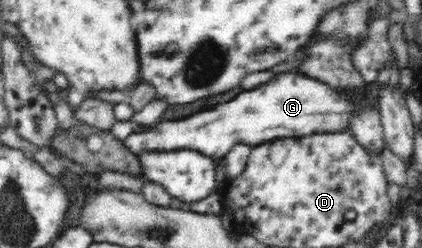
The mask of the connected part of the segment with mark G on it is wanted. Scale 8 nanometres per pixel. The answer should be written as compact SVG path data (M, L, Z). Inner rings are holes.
M288 71L271 79L267 85L239 93L233 101L221 103L213 111L187 115L183 121L163 121L149 129L135 131L122 144L138 157L196 151L217 163L226 163L227 167L227 157L236 145L254 148L279 138L303 138L319 131L339 132L348 125L353 109L345 95L337 95L329 86L297 71Z

